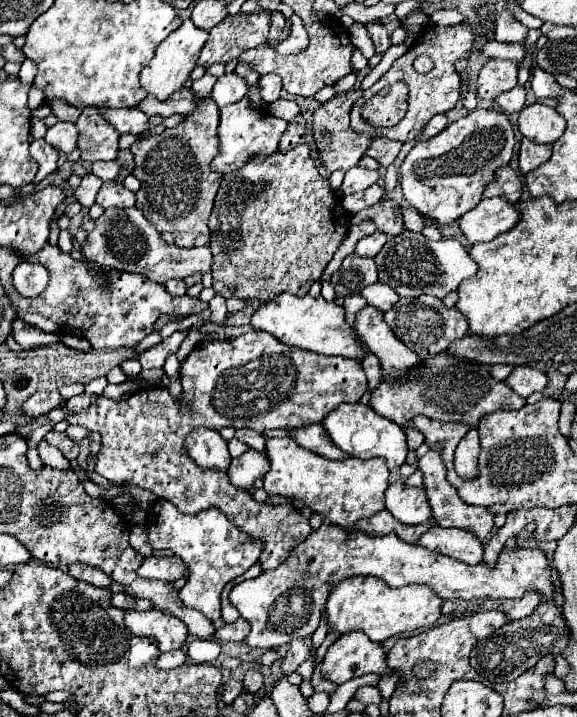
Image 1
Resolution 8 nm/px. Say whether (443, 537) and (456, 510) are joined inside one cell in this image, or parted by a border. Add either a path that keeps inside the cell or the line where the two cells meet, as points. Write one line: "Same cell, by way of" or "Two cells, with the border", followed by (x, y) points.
Two cells, with the border (434, 524), (438, 524), (442, 527), (455, 527), (462, 528), (463, 530), (468, 530), (469, 532), (471, 532), (471, 534), (474, 534), (483, 543)

